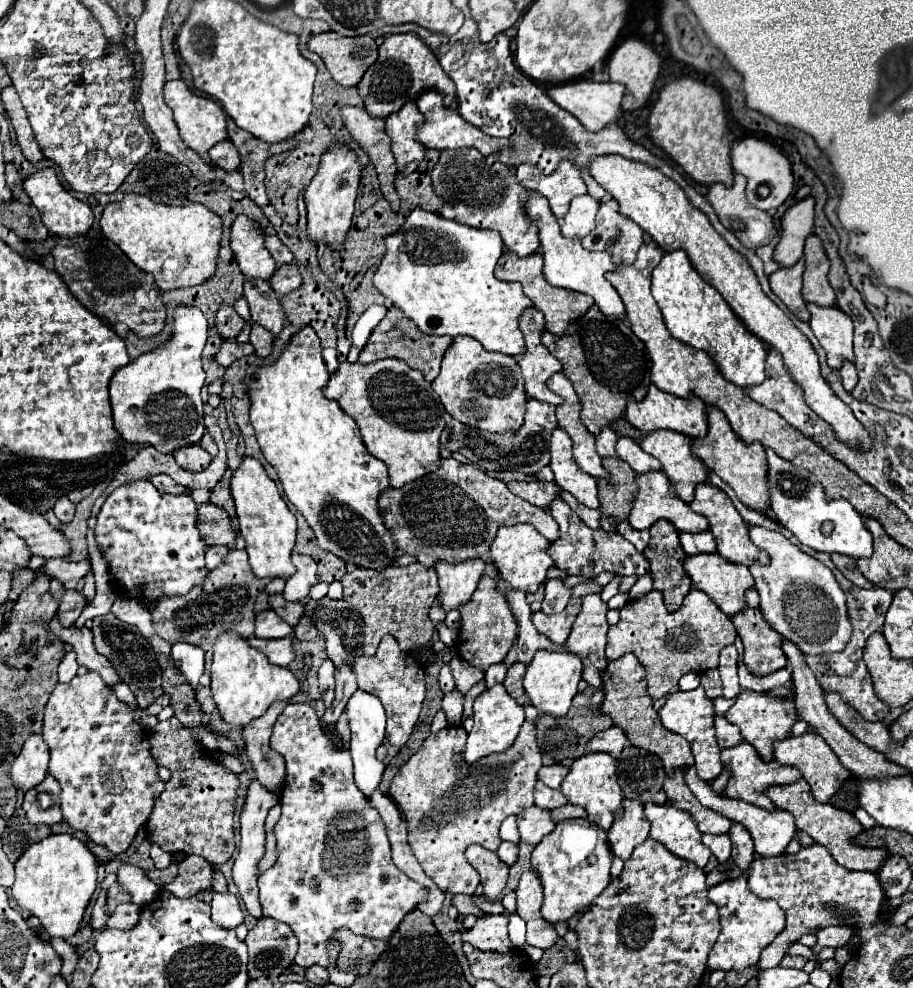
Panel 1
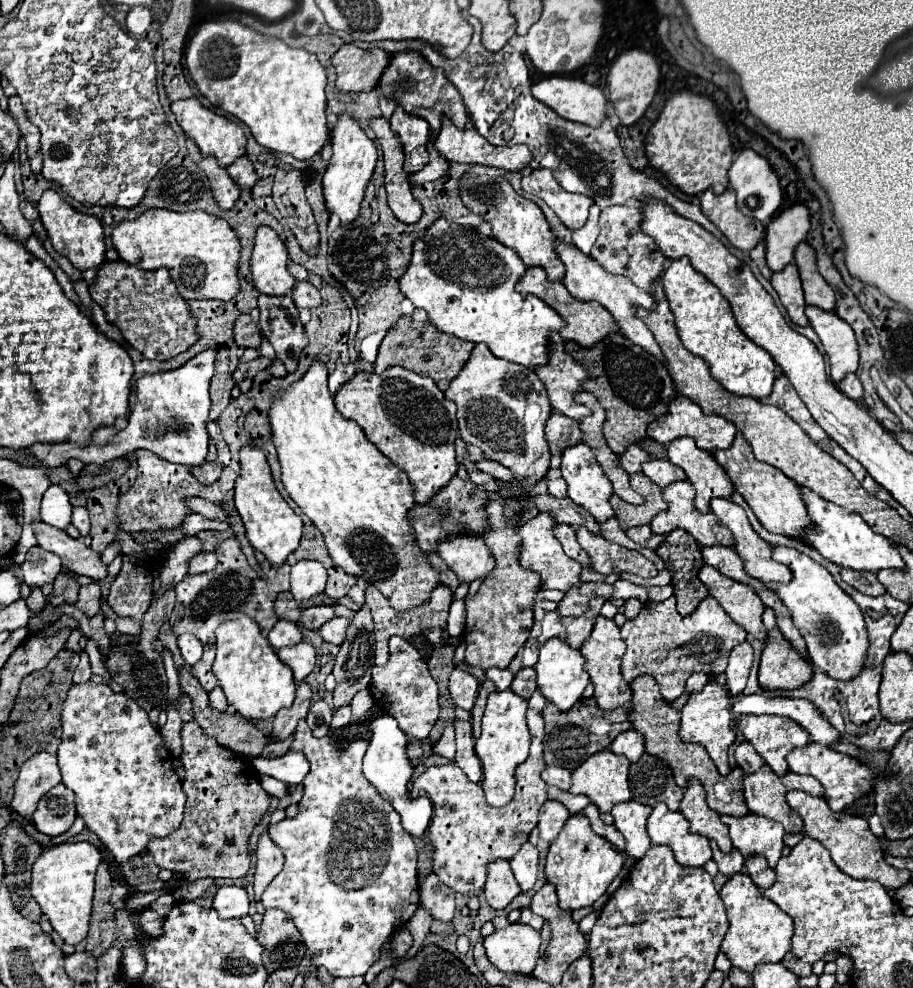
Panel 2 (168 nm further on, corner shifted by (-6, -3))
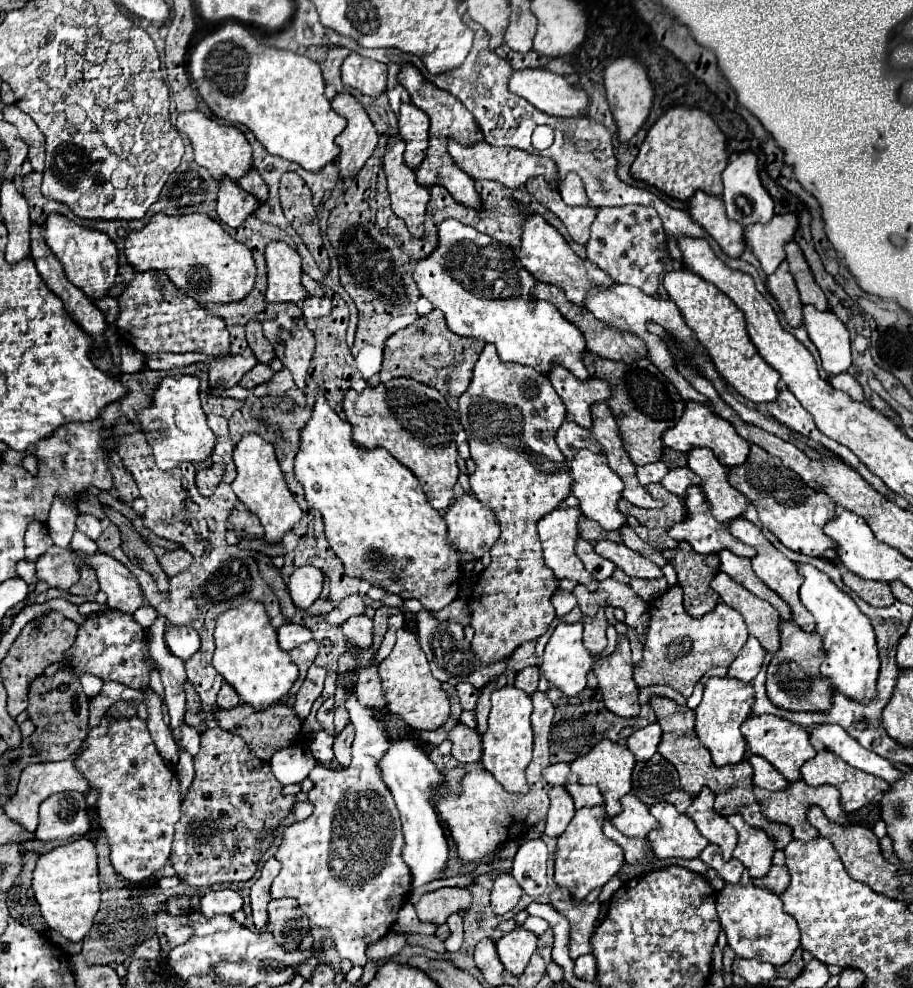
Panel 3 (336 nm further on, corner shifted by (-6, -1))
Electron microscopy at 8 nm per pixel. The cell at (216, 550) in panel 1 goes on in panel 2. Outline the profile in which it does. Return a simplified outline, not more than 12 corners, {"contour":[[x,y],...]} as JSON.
{"contour":[[201,552],[189,562],[189,574],[211,572],[215,552]]}

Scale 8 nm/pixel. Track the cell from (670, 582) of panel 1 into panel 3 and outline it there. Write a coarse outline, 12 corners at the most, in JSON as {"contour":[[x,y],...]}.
{"contour":[[687,542],[661,554],[677,572],[693,618],[719,604],[711,580],[719,556],[703,558]]}

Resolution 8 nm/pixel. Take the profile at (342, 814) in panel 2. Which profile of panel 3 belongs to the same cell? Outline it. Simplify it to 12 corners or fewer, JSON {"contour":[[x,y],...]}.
{"contour":[[355,692],[353,762],[309,774],[271,898],[365,966],[407,902],[387,728]]}

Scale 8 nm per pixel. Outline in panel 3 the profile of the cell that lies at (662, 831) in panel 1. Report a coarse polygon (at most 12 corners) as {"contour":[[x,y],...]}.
{"contour":[[667,802],[651,814],[657,858],[697,858],[709,844],[695,822]]}

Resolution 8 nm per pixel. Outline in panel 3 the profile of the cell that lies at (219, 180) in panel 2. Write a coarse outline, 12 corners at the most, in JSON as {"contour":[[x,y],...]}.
{"contour":[[219,182],[217,214],[239,228],[259,202],[233,182]]}

